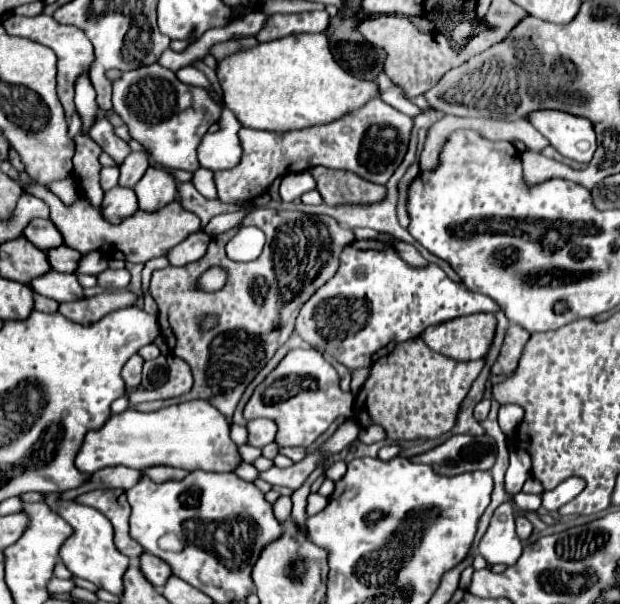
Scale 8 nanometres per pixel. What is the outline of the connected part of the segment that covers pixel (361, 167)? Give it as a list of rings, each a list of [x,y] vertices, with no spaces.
[[[371,99],[365,107],[351,115],[345,115],[335,123],[309,127],[301,131],[273,133],[243,127],[239,131],[239,139],[243,145],[241,163],[233,169],[215,173],[219,199],[231,203],[239,203],[239,199],[253,201],[259,195],[263,195],[277,177],[291,173],[295,167],[299,167],[299,163],[301,171],[323,165],[329,169],[353,171],[371,183],[385,185],[407,153],[411,129],[413,119],[383,103],[381,99]]]

